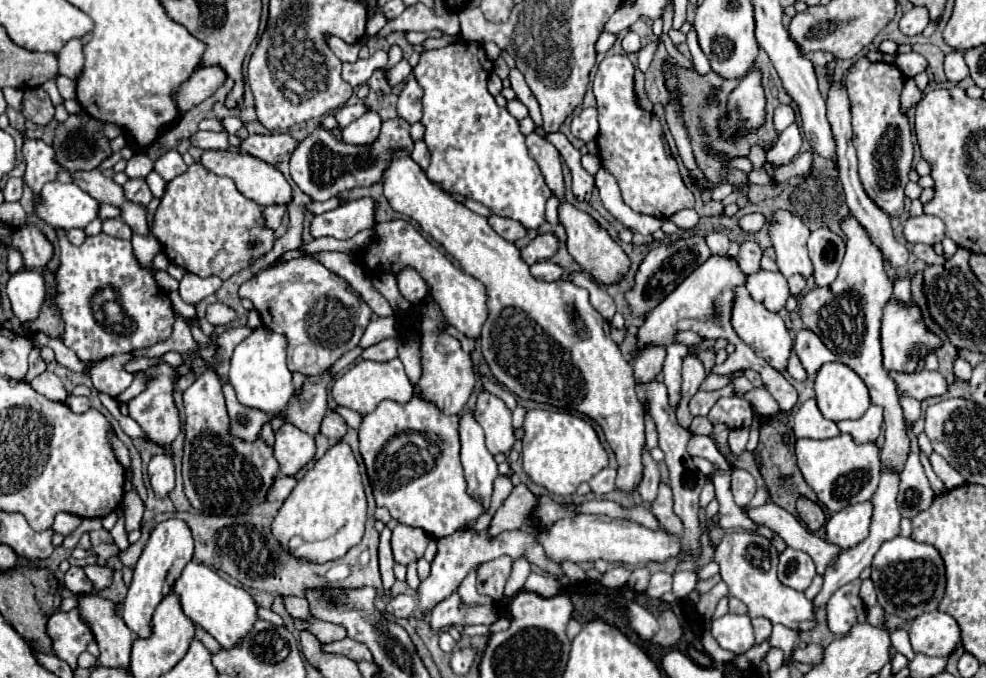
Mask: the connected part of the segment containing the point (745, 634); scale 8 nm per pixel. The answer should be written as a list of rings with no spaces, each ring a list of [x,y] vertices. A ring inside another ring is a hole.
[[[726,613],[710,623],[712,637],[720,643],[722,649],[734,653],[746,653],[754,645],[754,631],[748,615],[732,615]]]

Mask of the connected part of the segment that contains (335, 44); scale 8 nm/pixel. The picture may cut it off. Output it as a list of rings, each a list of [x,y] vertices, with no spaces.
[[[328,37],[328,45],[334,51],[334,55],[344,61],[344,63],[354,63],[358,59],[358,51],[362,47],[362,43],[356,45],[344,45],[344,41],[340,41],[338,37]]]

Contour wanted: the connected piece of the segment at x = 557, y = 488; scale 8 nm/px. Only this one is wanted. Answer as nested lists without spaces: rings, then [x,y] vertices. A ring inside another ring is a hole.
[[[530,409],[526,413],[520,459],[524,473],[536,485],[542,485],[550,493],[562,497],[576,493],[576,487],[582,481],[590,481],[592,475],[608,465],[608,455],[590,423],[570,413],[542,409]]]

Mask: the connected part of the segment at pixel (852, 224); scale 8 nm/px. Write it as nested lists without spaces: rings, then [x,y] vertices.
[[[852,215],[842,221],[842,233],[848,237],[848,243],[838,279],[828,287],[818,287],[806,293],[800,303],[800,317],[804,325],[814,331],[844,365],[848,365],[860,375],[860,379],[870,391],[872,403],[884,409],[886,441],[880,451],[882,465],[900,471],[904,465],[904,457],[908,457],[910,441],[904,429],[904,415],[898,401],[898,389],[882,365],[880,347],[880,317],[884,305],[890,301],[892,281],[884,271],[882,253],[872,245],[872,241],[868,241],[868,235],[864,233],[864,229],[860,229],[860,223]]]

